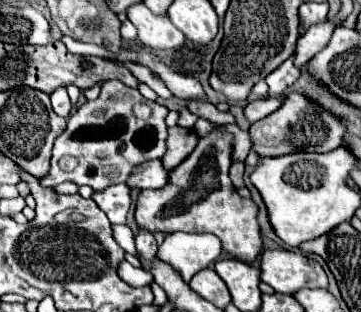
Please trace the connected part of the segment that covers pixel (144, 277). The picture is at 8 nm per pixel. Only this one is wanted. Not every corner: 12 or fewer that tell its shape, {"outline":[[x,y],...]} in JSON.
{"outline":[[121,260],[117,274],[129,286],[147,286],[153,274]]}

